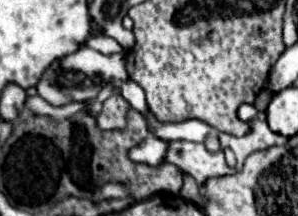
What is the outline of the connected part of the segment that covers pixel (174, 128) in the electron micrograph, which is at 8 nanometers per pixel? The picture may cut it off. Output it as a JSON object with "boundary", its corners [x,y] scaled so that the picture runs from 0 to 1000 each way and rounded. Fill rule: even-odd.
{"boundary":[[[507,523],[493,532],[493,569],[507,588],[507,616],[540,644],[621,644],[621,653],[681,653],[708,588],[688,560],[668,551],[621,551],[601,569],[534,569]]]}

